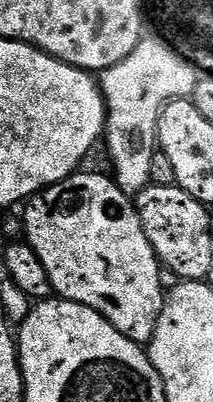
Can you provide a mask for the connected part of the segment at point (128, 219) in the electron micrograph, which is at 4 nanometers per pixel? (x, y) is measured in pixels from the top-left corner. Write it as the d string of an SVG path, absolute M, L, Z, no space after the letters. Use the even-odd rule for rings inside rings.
M79 170L41 194L30 197L25 205L25 243L36 250L36 258L44 262L44 270L48 270L50 287L55 297L96 310L105 320L112 322L120 334L132 338L137 344L149 345L156 334L158 319L166 301L166 292L162 286L164 269L148 242L135 201L109 175L106 177L98 172L86 171Z

